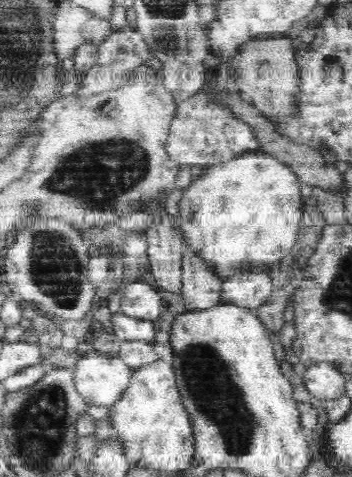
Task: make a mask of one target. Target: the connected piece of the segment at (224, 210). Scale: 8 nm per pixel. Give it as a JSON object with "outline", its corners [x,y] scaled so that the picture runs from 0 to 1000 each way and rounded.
{"outline":[[[716,314],[685,321],[679,327],[662,329],[642,342],[628,342],[619,346],[597,346],[588,350],[585,361],[568,373],[551,373],[551,379],[520,398],[520,417],[514,419],[514,430],[509,432],[509,447],[503,449],[503,468],[514,482],[517,493],[537,514],[580,543],[591,545],[597,556],[614,560],[614,570],[631,583],[648,583],[656,577],[676,572],[676,558],[688,553],[778,553],[790,545],[804,545],[813,537],[824,532],[830,520],[838,518],[855,461],[861,459],[858,432],[858,386],[861,379],[830,348],[813,344],[807,338],[795,338],[795,331],[778,329],[756,317]]]}

